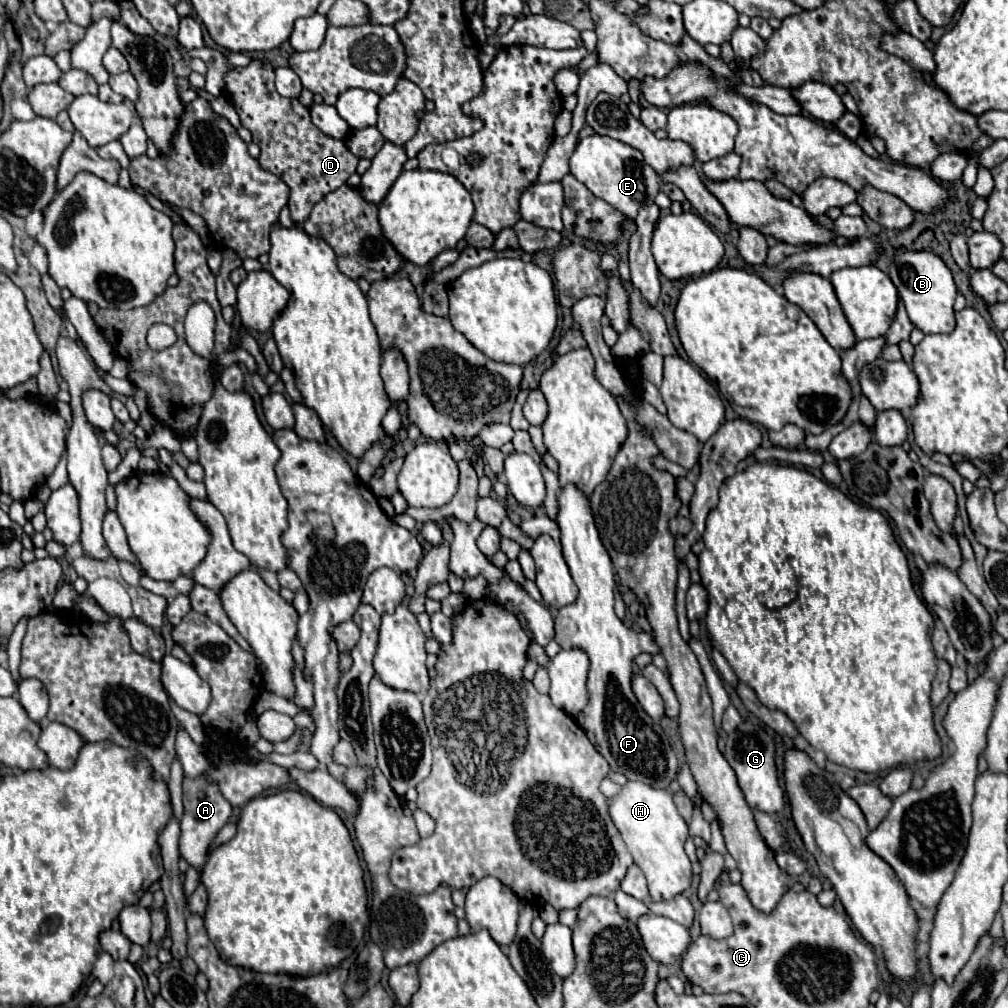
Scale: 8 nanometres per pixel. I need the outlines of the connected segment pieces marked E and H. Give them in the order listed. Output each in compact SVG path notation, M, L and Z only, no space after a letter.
M592 134L578 142L578 146L570 158L570 172L586 188L590 188L594 196L612 204L612 208L616 208L626 220L632 220L632 222L634 222L638 210L642 206L654 204L656 194L660 192L658 174L654 172L654 168L650 168L644 162L640 150L636 150L620 140L600 136L600 134Z
M628 780L622 790L608 798L610 818L618 828L622 840L632 852L634 864L642 868L648 880L652 900L670 900L682 894L692 880L692 866L684 852L684 842L688 838L688 824L678 814L672 800L672 792L666 788L654 788L644 782Z

